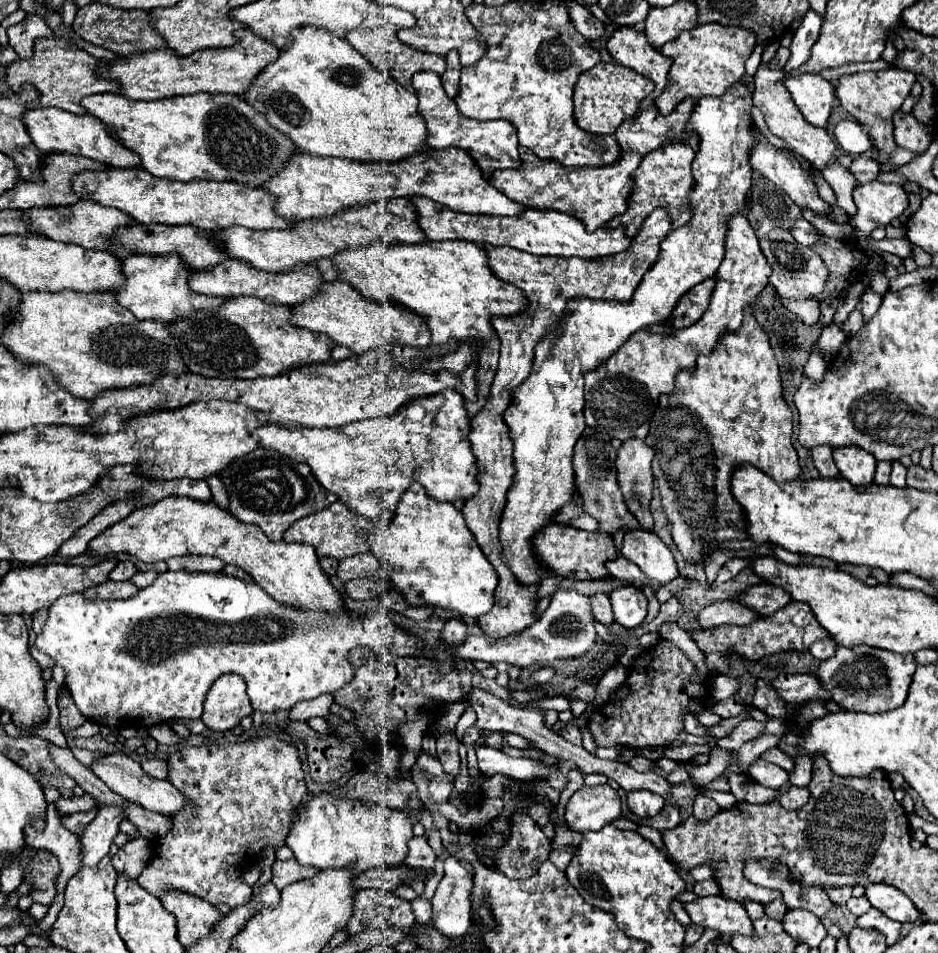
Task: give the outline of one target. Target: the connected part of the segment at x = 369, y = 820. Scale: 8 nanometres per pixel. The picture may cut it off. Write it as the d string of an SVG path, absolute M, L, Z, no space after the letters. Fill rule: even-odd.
M327 793L313 797L299 809L297 821L285 839L295 859L305 867L351 869L355 875L375 867L399 867L407 857L407 841L413 837L413 821L399 809L377 803L333 799Z

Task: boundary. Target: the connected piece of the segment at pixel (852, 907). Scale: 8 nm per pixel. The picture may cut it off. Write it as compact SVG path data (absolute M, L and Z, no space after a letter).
M863 895L863 897L851 897L849 901L847 901L847 907L849 907L849 911L853 913L853 915L863 915L863 913L867 913L869 909L871 909L871 903L867 901L867 897Z

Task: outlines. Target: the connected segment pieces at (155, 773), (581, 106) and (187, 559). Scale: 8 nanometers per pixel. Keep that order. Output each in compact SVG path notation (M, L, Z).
M147 759L141 767L155 779L167 779L167 763L161 759Z
M597 63L593 69L585 71L575 85L575 121L589 133L611 135L625 119L635 117L641 101L653 91L653 87L653 81L647 81L647 77L625 69L619 63Z
M181 555L171 557L167 561L169 571L221 571L223 561L215 557L201 557L201 555Z

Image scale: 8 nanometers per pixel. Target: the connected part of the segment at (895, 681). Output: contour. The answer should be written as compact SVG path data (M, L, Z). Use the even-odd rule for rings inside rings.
M837 645L833 657L819 661L819 669L817 669L815 677L821 681L823 689L827 689L831 693L831 699L837 701L839 707L843 707L845 711L883 713L883 711L903 705L903 701L907 699L907 691L913 681L915 669L917 669L917 663L915 663L913 653L901 655L901 653L893 653L893 651L885 651L879 647L869 647L869 645L859 645L859 647ZM859 673L867 673L873 679L873 683L889 683L889 687L875 689L875 691L873 689L863 691L859 685L853 685L853 683L857 683Z

